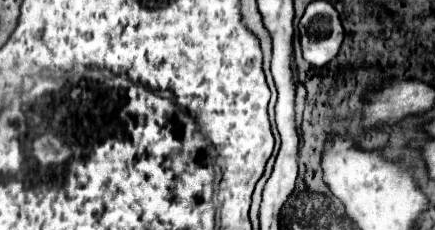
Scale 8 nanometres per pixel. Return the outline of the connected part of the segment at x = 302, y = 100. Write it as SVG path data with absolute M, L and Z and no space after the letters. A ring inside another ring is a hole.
M292 54L292 70L294 70L294 86L296 86L296 102L294 102L294 106L296 106L296 122L298 122L298 128L300 128L300 124L302 124L302 110L304 110L304 104L306 104L306 88L304 88L304 84L300 84L300 80L298 80L298 76L296 76L296 60L294 60L294 54Z

